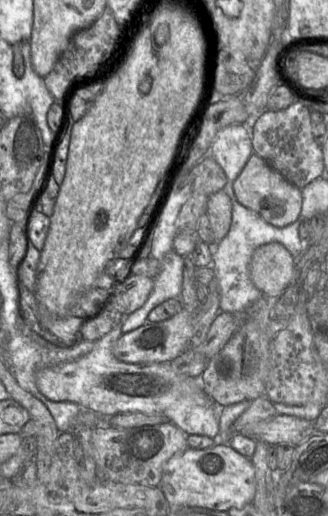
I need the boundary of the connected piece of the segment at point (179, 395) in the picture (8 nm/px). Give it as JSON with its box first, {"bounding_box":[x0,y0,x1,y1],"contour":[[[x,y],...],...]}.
{"bounding_box":[36,323,219,438],"contour":[[[122,323],[114,327],[109,333],[100,338],[99,340],[94,342],[94,347],[92,350],[86,355],[70,361],[66,362],[62,365],[56,366],[46,366],[37,370],[36,372],[36,385],[39,391],[49,400],[62,402],[68,401],[78,404],[82,409],[93,410],[101,413],[106,417],[111,417],[120,413],[159,413],[168,418],[170,422],[179,427],[188,435],[201,435],[213,438],[219,434],[219,407],[215,402],[211,400],[211,398],[204,392],[202,386],[200,384],[199,378],[192,378],[189,376],[185,376],[177,373],[171,366],[170,362],[161,362],[161,363],[150,363],[150,364],[130,364],[119,361],[113,354],[113,348],[116,344],[117,340],[122,335]]]}

